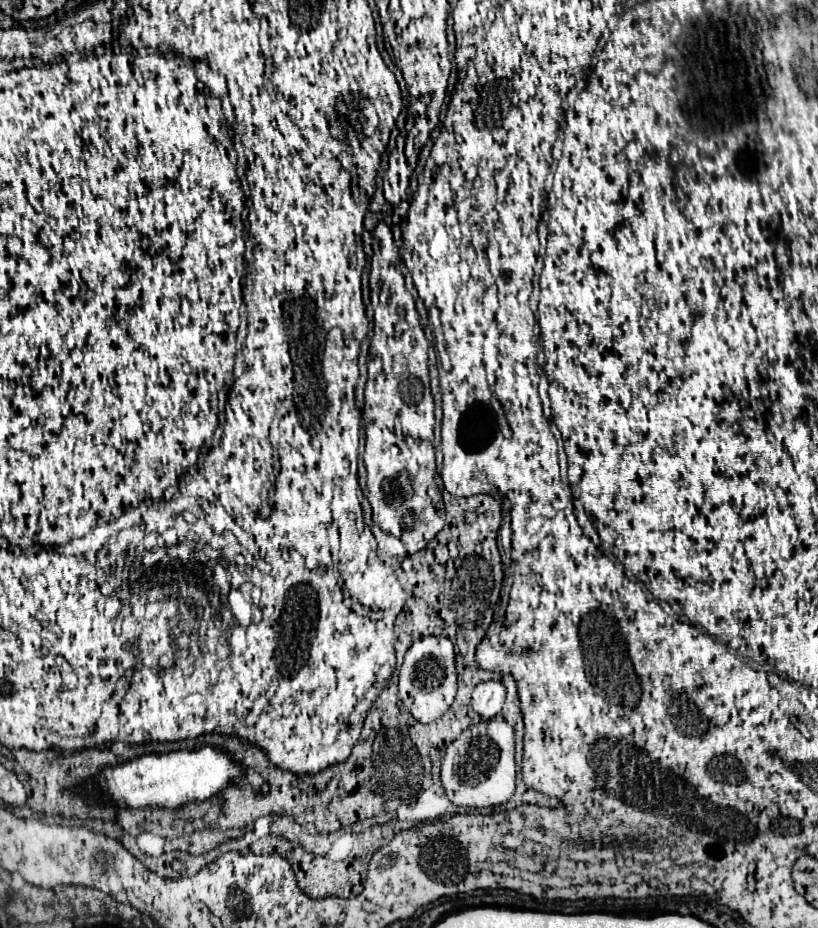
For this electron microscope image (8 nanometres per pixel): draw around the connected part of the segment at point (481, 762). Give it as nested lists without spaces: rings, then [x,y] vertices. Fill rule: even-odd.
[[[502,716],[470,726],[446,748],[440,776],[446,796],[456,806],[490,808],[506,804],[514,796],[516,788],[514,728]]]

